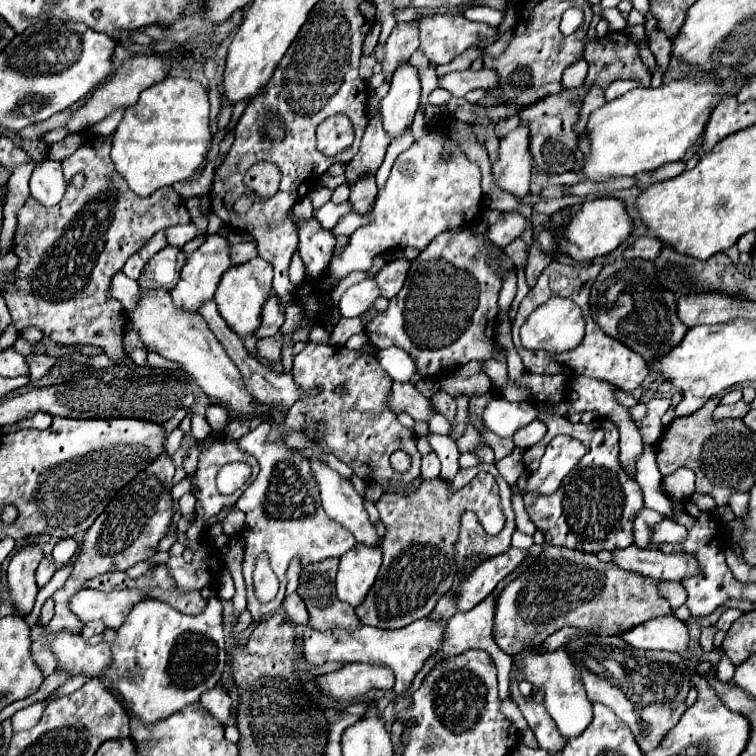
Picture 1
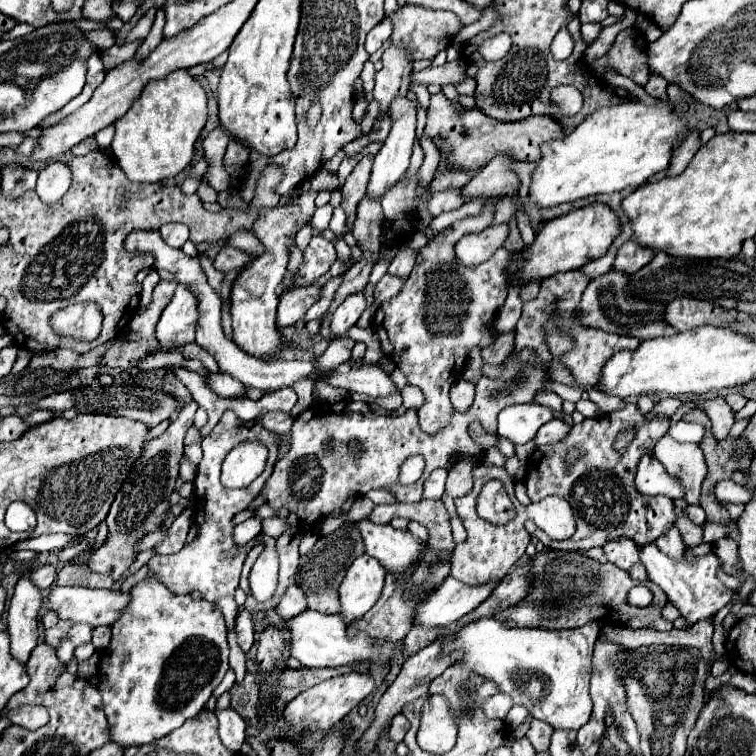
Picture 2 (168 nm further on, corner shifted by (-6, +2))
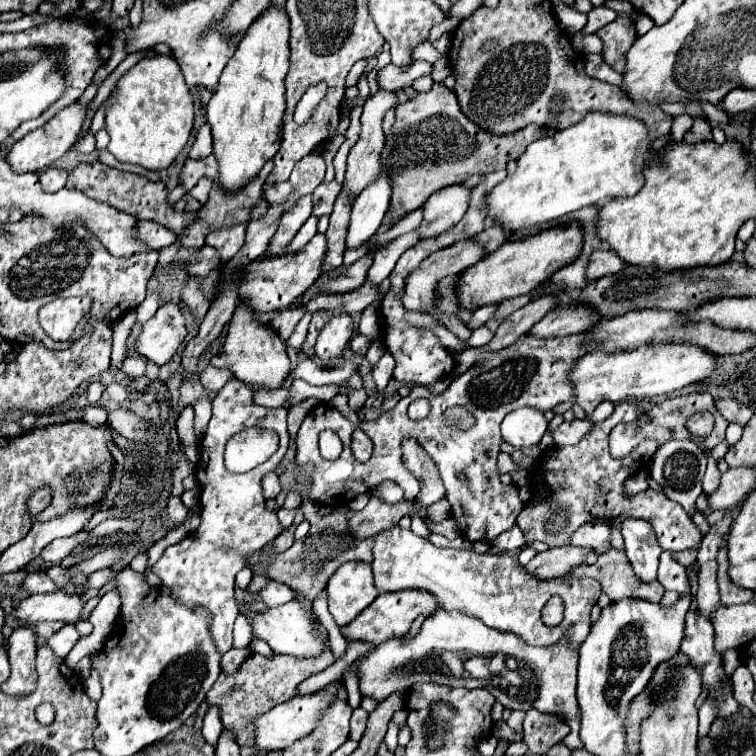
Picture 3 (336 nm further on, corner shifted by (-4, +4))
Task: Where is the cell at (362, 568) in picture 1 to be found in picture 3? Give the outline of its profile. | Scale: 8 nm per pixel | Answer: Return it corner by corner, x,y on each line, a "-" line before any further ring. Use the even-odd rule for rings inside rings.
364,562
342,564
330,576
326,592
328,610
338,626
350,624
378,596
372,578
372,568

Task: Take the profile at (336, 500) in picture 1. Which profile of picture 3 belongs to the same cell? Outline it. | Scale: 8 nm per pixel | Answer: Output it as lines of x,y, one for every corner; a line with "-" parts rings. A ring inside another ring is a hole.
400,526
374,536
372,572
378,592
412,588
430,592
440,608
476,616
486,626
498,628
500,632
512,632
532,646
552,646
562,638
568,638
570,648
576,650
590,632
590,610
600,596
600,584
596,580
588,578
588,586
582,578
574,576
540,580
526,572
526,568
508,554
478,554
474,550
436,548
426,538
416,536
412,530
402,530
-
554,594
564,600
566,614
558,626
548,628
540,620
540,610

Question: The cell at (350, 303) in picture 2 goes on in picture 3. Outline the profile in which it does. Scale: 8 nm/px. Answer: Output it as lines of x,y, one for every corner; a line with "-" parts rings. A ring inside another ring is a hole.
350,314
332,316
316,340
316,356
320,360
332,360
342,356
352,334
354,334
354,324

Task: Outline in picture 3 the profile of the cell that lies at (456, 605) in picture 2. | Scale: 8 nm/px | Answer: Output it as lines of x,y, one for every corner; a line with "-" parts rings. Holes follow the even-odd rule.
408,590
408,592
380,594
352,624
346,624
344,628
340,628
340,632
346,640
368,640
370,644
380,644
394,634
398,634
398,636
408,634
410,624
414,622
416,616
420,616
420,614
430,616
436,608
438,608
438,604
436,604
434,596
428,594
428,592

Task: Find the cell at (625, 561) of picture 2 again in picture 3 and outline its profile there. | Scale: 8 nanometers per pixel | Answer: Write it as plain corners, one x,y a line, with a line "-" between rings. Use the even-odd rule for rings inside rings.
584,524
570,536
574,546
590,546
596,554
602,554
610,548
610,528
608,524

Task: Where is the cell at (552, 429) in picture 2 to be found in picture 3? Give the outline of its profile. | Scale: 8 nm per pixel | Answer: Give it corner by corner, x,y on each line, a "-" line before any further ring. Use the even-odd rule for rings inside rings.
572,420
572,422
562,422
556,430
554,430
554,444
556,446
566,446
566,444
578,444
578,440
582,440
584,434
588,434
592,430
592,422
590,420

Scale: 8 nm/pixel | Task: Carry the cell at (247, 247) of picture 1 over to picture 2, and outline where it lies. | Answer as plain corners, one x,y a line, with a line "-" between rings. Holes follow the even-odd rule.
222,246
222,250
218,252
218,256
214,258
214,266
216,270
220,272
232,272
232,270
240,270
244,268
248,262
252,260
252,256
248,252
242,252
238,248
232,248
232,246

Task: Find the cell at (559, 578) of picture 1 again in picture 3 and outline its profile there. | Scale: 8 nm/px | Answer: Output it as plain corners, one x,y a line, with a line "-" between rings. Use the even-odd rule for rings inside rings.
610,548
608,552
598,556
598,562
594,566
580,564
572,572
572,576
582,578
590,576
602,584
602,592
610,596
610,600
622,600
622,598
642,598
648,602
660,602
664,588
658,580
652,584
644,584
628,564
628,558
622,550

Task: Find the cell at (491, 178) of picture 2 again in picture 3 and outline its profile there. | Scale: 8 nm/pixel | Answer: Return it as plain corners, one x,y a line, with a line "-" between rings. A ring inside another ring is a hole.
448,186
440,192
434,192
424,204
424,220
416,228
420,232
420,240
436,238
448,232
456,222
464,216
468,208
470,188
464,186

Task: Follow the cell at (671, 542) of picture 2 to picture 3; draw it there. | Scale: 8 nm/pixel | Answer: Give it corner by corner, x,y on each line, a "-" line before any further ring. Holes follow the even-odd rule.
662,552
660,556
660,568
658,568
658,582
664,586
664,590
674,590
680,596
690,592
686,568
672,560
670,552

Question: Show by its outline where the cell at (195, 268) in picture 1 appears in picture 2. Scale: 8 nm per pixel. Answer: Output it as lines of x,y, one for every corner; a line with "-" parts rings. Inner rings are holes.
178,286
174,298
164,308
156,326
156,338
162,346
188,344
194,340
198,326
198,298
194,298
190,286

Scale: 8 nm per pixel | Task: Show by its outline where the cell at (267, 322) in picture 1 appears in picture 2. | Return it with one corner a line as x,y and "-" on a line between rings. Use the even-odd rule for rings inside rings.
306,286
306,288
294,288
280,296
278,302
278,328
294,326
298,318
306,314
306,310
318,300
318,286

